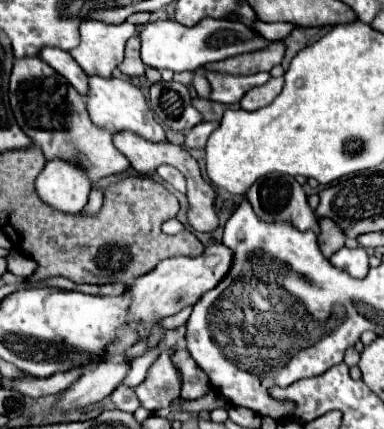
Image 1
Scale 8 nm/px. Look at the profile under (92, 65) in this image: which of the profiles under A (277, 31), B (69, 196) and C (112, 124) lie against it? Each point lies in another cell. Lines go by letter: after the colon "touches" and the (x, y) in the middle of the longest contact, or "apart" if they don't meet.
A: apart
B: apart
C: touches (101, 75)

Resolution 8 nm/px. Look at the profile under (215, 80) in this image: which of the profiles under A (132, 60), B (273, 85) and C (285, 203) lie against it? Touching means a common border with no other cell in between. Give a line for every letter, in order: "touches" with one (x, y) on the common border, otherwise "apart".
A: apart
B: touches (252, 88)
C: apart

